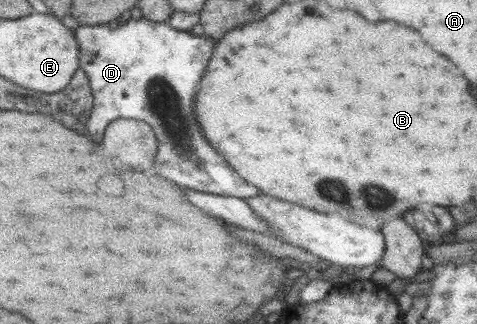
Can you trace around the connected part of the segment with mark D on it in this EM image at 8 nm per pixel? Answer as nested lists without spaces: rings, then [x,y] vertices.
[[[140,18],[119,23],[117,20],[114,20],[104,25],[79,25],[74,29],[74,38],[78,41],[77,48],[80,49],[80,52],[78,52],[78,68],[86,74],[86,78],[88,78],[89,81],[89,88],[93,95],[93,106],[88,114],[90,115],[90,117],[88,117],[88,123],[94,123],[94,133],[96,133],[96,135],[90,135],[92,139],[96,139],[96,137],[100,139],[104,127],[106,127],[110,121],[114,121],[114,119],[128,118],[144,121],[144,123],[147,123],[151,127],[157,143],[156,155],[154,156],[156,175],[160,175],[160,177],[164,177],[164,179],[168,179],[168,181],[172,181],[172,183],[176,183],[176,185],[180,185],[180,187],[188,187],[188,189],[209,194],[237,197],[240,199],[258,195],[258,191],[256,191],[252,185],[246,185],[246,183],[236,175],[236,172],[231,167],[228,167],[225,161],[222,161],[222,156],[217,151],[214,151],[214,149],[210,147],[210,144],[204,140],[204,136],[200,133],[200,128],[196,125],[196,121],[194,121],[193,111],[190,109],[190,107],[192,107],[192,101],[194,101],[192,95],[194,95],[194,89],[196,89],[197,86],[196,83],[198,83],[199,78],[202,77],[202,73],[204,73],[204,69],[206,69],[207,61],[210,59],[213,50],[214,42],[209,37],[178,31],[177,29],[170,28],[170,25],[167,25],[166,22],[154,22]]]

